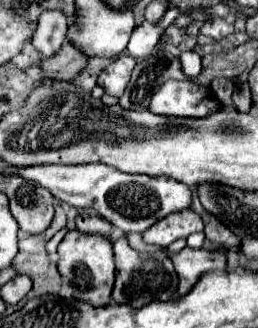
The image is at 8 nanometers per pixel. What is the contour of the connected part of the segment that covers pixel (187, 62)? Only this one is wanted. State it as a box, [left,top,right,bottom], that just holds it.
[179,50,201,78]

